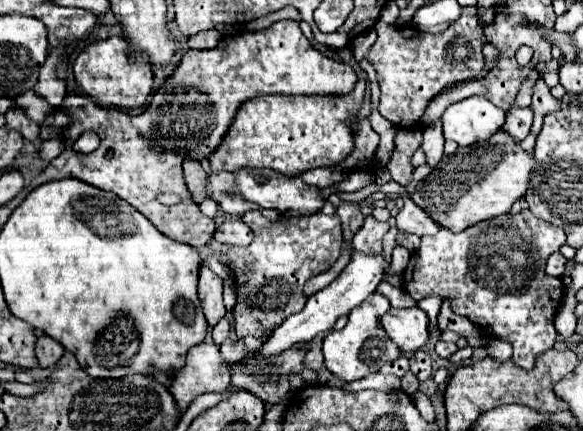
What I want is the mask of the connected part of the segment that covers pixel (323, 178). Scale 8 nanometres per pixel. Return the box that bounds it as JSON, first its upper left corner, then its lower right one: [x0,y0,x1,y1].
[299,169,347,187]

